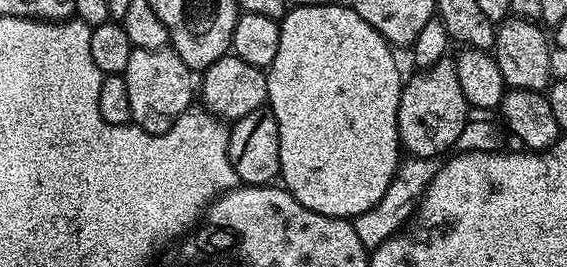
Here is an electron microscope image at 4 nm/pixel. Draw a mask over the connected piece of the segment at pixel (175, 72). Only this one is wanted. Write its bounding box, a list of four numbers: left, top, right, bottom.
[124,48,193,134]

